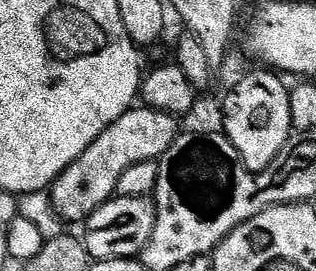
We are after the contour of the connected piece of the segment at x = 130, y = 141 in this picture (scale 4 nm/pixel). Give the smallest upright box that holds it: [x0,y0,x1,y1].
[50,107,181,222]

